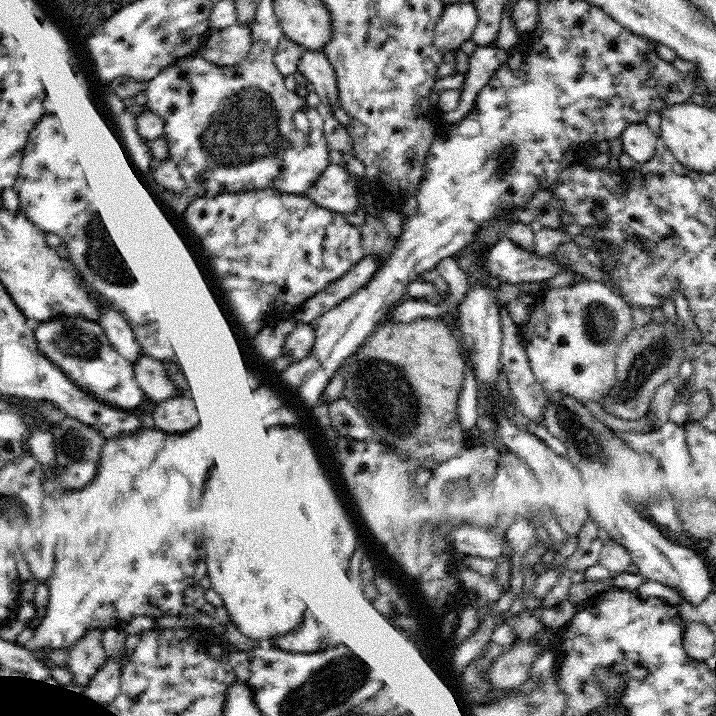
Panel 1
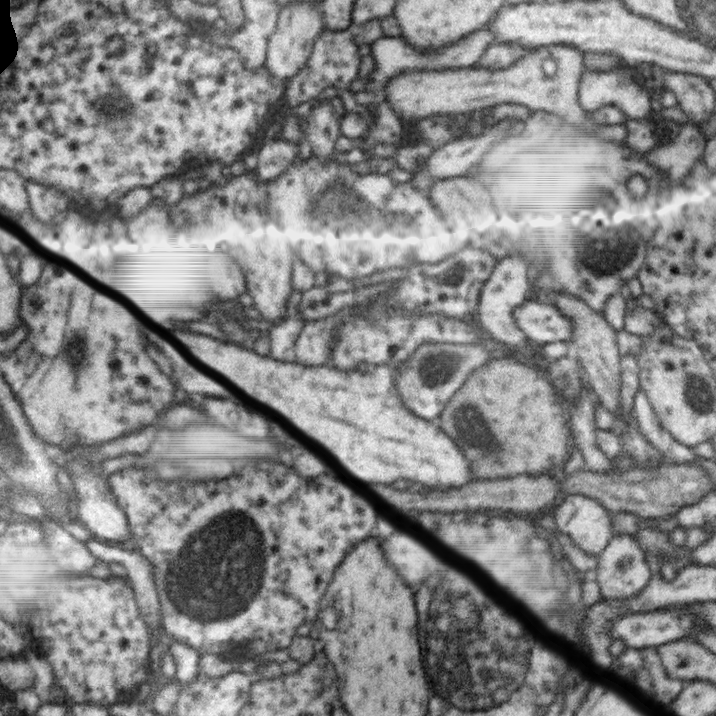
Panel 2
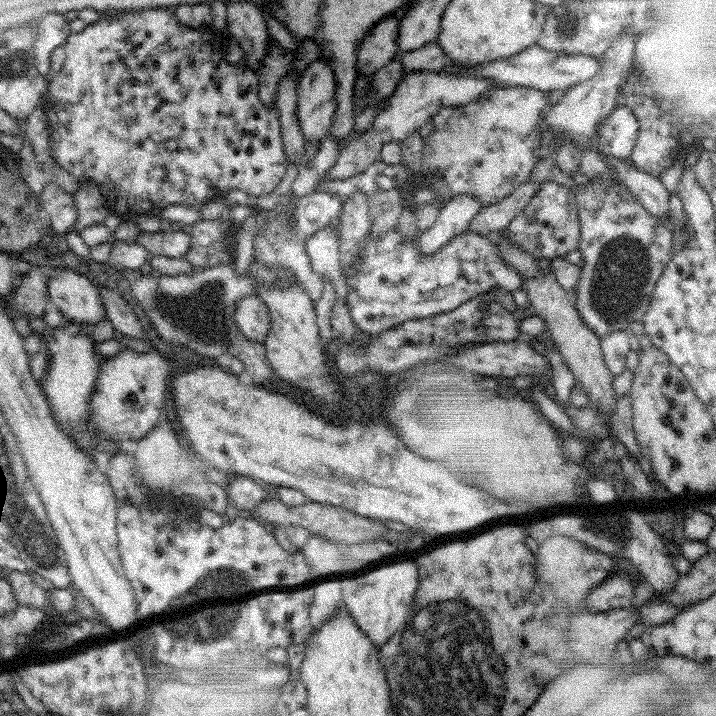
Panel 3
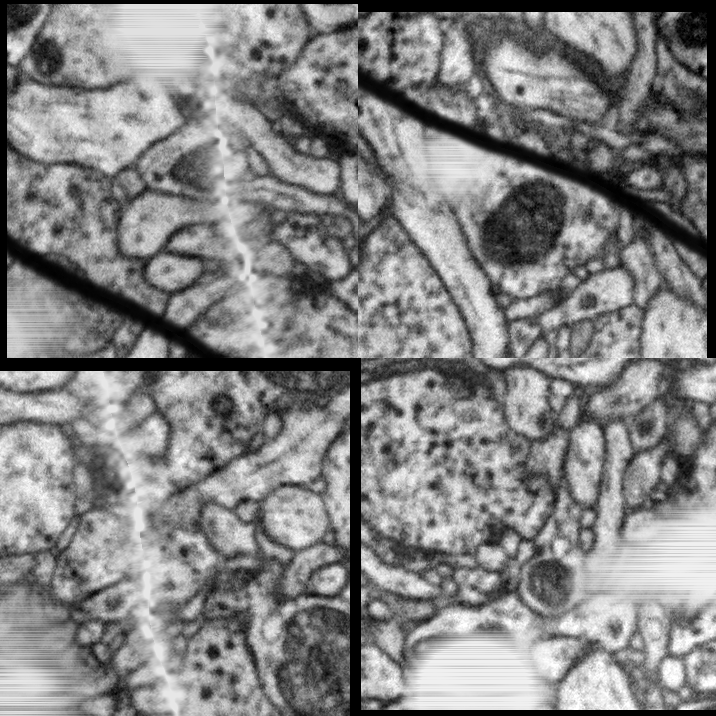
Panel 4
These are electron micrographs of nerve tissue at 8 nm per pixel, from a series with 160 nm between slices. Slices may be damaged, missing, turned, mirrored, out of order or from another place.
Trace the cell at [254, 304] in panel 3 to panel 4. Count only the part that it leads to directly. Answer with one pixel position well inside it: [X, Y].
[554, 658]

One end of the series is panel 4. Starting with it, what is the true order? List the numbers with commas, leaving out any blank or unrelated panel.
4, 3, 2, 1

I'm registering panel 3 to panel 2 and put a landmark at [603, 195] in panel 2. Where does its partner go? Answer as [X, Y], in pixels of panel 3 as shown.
[636, 230]

